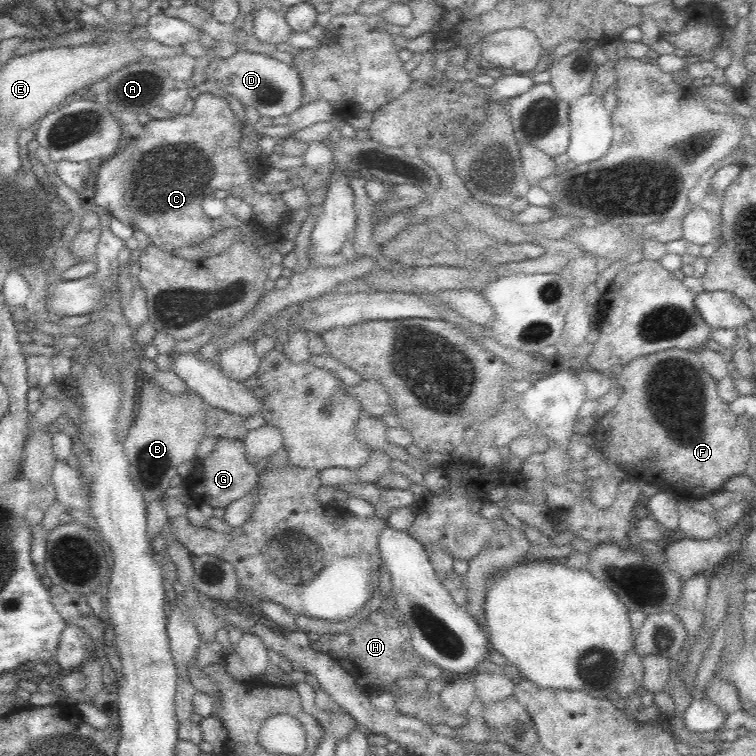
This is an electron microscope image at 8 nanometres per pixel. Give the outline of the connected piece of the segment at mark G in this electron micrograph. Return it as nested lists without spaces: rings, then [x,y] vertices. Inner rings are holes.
[[[219,438],[210,454],[196,460],[194,472],[183,481],[193,504],[204,503],[213,509],[226,508],[230,502],[243,498],[258,486],[258,471],[243,446],[240,439]]]

